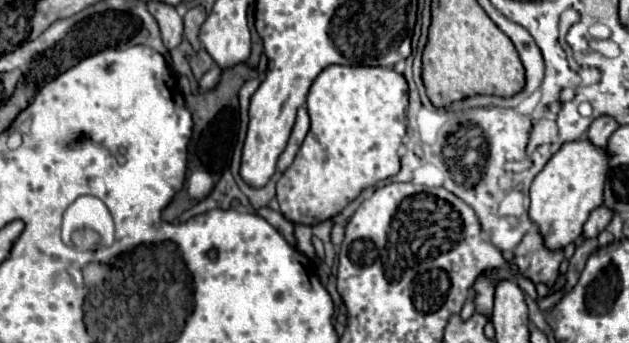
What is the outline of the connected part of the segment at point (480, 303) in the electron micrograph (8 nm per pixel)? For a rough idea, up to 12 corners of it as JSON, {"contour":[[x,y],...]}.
{"contour":[[489,268],[475,278],[475,312],[487,318],[501,280],[517,280],[509,268]]}

